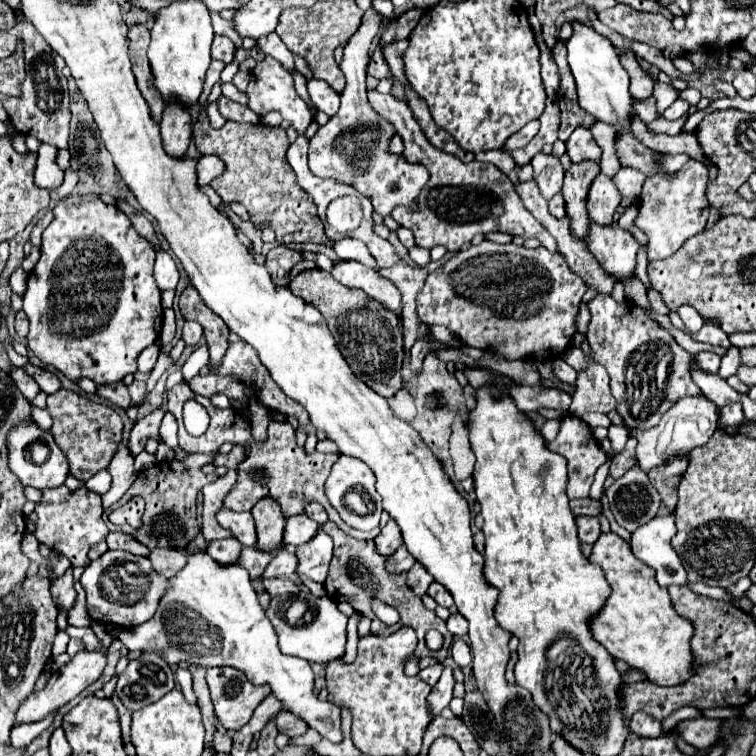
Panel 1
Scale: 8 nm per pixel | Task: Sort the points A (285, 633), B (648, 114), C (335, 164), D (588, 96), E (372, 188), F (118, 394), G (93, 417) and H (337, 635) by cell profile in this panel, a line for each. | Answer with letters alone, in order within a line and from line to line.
A H
B
C E
D
F
G

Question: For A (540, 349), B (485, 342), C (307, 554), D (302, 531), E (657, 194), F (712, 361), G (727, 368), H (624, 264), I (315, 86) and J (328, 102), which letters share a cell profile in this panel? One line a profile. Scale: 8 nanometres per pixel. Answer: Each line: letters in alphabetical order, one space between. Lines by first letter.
A B
C
D
E
F
G
H
I J

